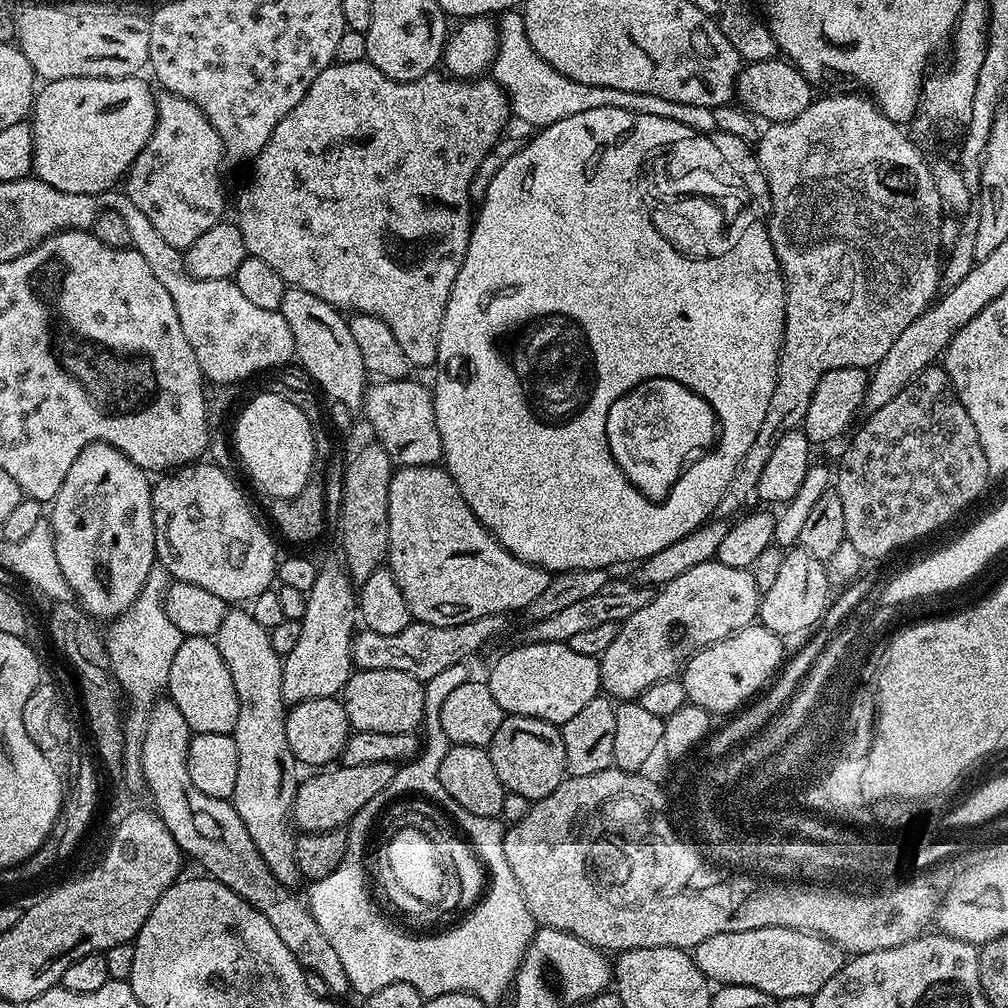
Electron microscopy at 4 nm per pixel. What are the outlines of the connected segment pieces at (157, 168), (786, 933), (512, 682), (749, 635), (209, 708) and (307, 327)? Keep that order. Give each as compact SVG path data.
M164 92L156 97L156 125L150 142L146 142L127 170L126 195L150 218L150 226L170 246L186 250L206 234L210 223L208 208L224 204L224 176L220 167L225 164L222 138L210 126L210 118L194 102Z
M759 928L714 934L714 938L698 942L690 955L710 982L720 986L750 986L776 997L777 1001L815 996L846 963L846 954L832 940L793 928Z
M521 642L517 648L512 648L509 652L504 652L492 664L492 669L486 675L486 683L490 694L502 706L502 710L509 716L529 716L545 720L548 724L563 726L586 706L595 696L601 695L600 686L600 661L595 656L578 654L575 650L570 650L567 644L555 644L546 642L545 644L529 644Z
M753 622L698 650L682 669L688 703L705 708L709 714L732 714L744 708L777 675L778 669L784 664L784 644L785 641L766 630L764 624Z
M186 636L168 675L167 695L186 718L193 733L230 734L238 722L238 694L234 694L234 678L222 662L215 643L207 636Z
M291 286L285 287L279 312L286 318L286 326L290 326L295 363L304 367L305 374L328 395L329 401L337 400L347 408L359 409L370 377L364 370L362 354L358 351L358 342L354 342L348 320L334 306L322 302L318 294Z

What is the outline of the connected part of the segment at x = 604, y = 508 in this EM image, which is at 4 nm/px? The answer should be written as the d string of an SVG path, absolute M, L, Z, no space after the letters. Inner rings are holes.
M621 108L585 110L583 114L574 114L574 118L562 118L550 126L539 129L533 135L536 137L525 148L524 145L517 147L514 158L510 158L500 167L498 174L494 174L494 178L488 183L488 189L483 192L481 200L484 201L481 204L479 201L478 211L474 216L472 237L468 243L466 258L462 262L462 266L458 270L458 278L450 290L440 336L536 336L536 338L440 338L438 358L434 365L434 373L436 372L434 399L436 401L438 434L442 438L444 447L443 463L448 469L448 473L454 478L462 498L466 498L466 506L470 506L470 510L492 533L492 537L506 550L510 550L510 554L514 554L519 560L525 560L539 568L545 568L547 572L553 574L579 568L611 569L612 564L630 563L629 565L631 565L633 562L645 560L650 554L658 554L658 550L666 550L666 546L670 546L670 542L678 542L678 538L686 538L686 534L690 534L695 528L705 523L719 509L724 491L732 487L734 470L738 470L738 462L742 462L742 458L746 458L746 450L750 450L754 438L758 438L758 426L762 426L762 418L766 418L766 406L770 406L770 394L774 394L776 364L780 361L780 344L784 340L784 275L780 273L780 263L774 254L768 235L765 235L763 231L752 230L747 233L747 236L737 239L736 245L728 246L720 257L693 259L691 256L684 256L680 253L658 232L652 221L652 213L642 210L640 198L636 197L636 164L642 158L642 150L654 148L655 144L671 146L678 141L685 141L693 134L690 126L682 126L682 122L674 122L674 118L658 118L658 114L642 114ZM646 382L664 382L664 500L640 500L640 496L636 496L636 488L630 490L630 474L624 470L624 466L620 464L620 460L612 448L610 426L608 426L608 418L606 418L608 408L612 404L616 404L618 398L622 398L624 394L628 394L630 390L634 390Z

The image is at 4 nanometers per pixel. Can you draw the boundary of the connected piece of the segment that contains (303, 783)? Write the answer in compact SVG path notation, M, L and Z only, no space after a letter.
M366 762L362 766L332 766L320 770L317 776L299 781L296 797L292 803L291 819L301 833L325 832L331 828L344 828L390 782L396 777L397 765L386 762Z

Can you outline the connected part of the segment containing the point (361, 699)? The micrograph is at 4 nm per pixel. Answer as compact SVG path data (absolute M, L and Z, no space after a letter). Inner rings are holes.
M356 670L346 682L342 693L342 703L346 714L348 715L348 723L357 732L365 732L366 730L374 730L377 734L402 734L403 732L416 732L424 723L424 686L421 681L414 679L410 674L402 674L402 670Z

